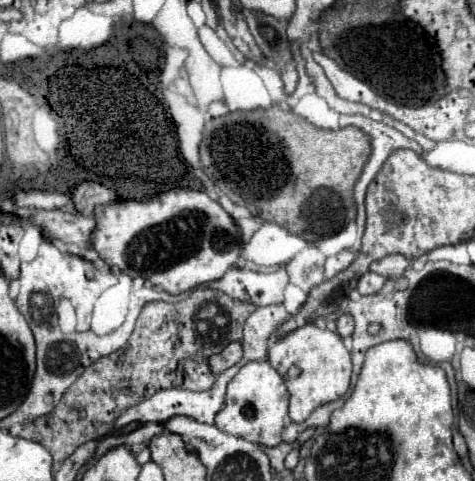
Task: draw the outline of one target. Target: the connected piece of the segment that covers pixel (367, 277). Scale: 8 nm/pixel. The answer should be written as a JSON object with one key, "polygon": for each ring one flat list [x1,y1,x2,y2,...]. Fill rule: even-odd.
{"polygon":[[367,272,359,278,359,284,357,284,357,290,361,296,367,296,367,294,377,294,385,284,385,278,375,274,375,272]]}

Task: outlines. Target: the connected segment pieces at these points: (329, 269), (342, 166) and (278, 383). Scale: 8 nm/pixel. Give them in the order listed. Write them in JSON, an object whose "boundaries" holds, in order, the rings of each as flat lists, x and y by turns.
{"boundaries":[[[343,250,343,252,327,258,327,262,325,262,325,278,337,276,337,274,343,272,353,260,355,260,355,252,351,252,351,250]],[[281,106,253,112,233,112,221,118,213,118,205,124,201,142,201,162,205,174,235,204,241,204,259,214,259,218,275,222,307,240,331,236,355,220,357,206,353,188,365,162,369,160,369,154,371,140,361,128,347,126,341,130,323,130,311,126,305,118,299,118]],[[265,360,265,362,249,362,245,364,239,374,229,382,225,406,217,412,215,424,219,430,235,436,243,436,249,442,261,446,277,446,281,444,281,432,285,426,289,406,289,392,283,384,279,372]]]}

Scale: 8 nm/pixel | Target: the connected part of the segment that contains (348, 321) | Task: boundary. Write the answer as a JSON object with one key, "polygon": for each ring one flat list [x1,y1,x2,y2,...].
{"polygon":[[341,314,339,318,337,318,337,334,341,336,341,338,347,338,347,336,351,336,354,331,354,320,349,316,349,314]]}

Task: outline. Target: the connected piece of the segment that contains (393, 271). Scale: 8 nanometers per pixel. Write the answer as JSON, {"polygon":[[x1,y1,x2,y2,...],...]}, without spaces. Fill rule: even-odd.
{"polygon":[[395,254,395,256,385,256,383,260,373,262,371,270,377,270,385,278,395,278,395,276,401,276,407,266,409,266,409,260,405,256]]}

